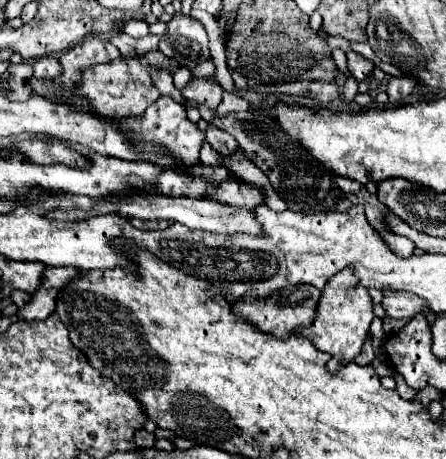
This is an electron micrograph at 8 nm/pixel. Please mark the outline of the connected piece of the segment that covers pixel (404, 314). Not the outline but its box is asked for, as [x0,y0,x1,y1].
[381,290,427,318]

